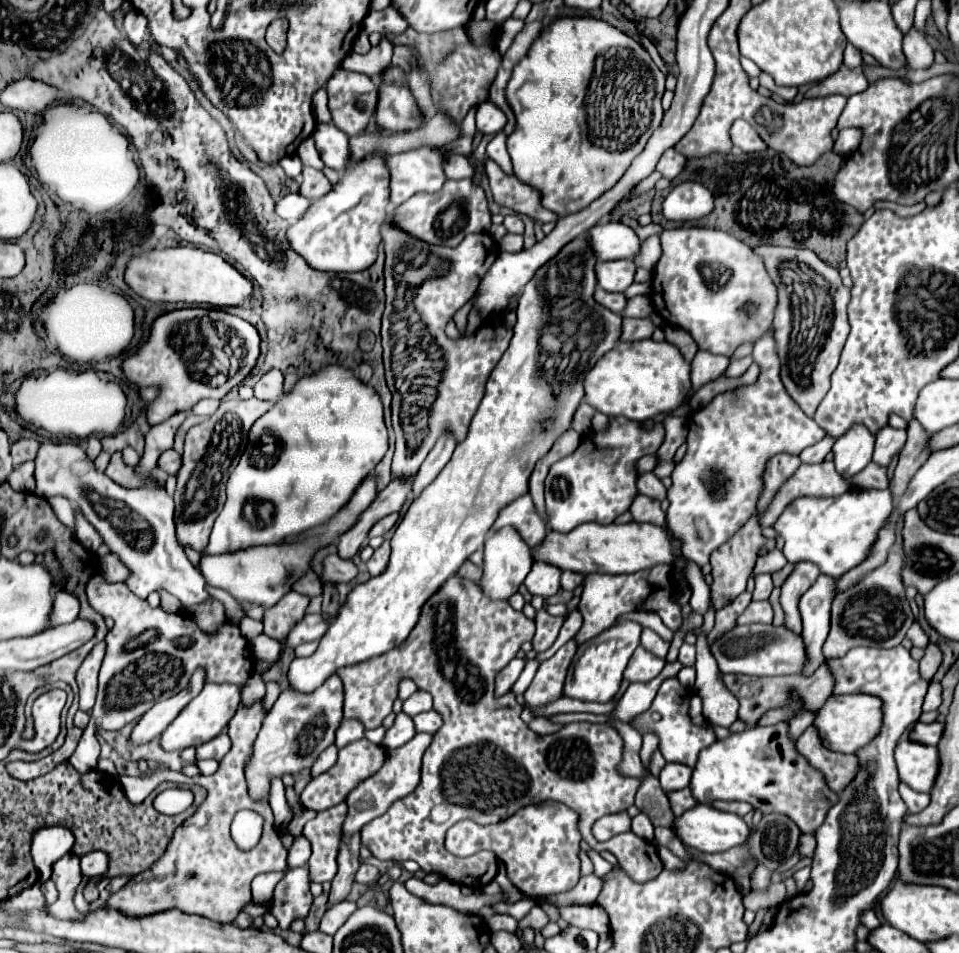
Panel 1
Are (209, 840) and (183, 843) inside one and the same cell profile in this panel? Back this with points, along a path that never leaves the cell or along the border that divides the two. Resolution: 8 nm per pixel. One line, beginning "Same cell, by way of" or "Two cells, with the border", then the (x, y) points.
Same cell, by way of (196, 839)

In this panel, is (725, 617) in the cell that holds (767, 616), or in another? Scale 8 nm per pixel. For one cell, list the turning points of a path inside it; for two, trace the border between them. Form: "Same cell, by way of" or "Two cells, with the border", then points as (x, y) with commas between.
Two cells, with the border (736, 625), (736, 619), (745, 611), (745, 608), (747, 608), (747, 606), (749, 606), (749, 604), (753, 601)

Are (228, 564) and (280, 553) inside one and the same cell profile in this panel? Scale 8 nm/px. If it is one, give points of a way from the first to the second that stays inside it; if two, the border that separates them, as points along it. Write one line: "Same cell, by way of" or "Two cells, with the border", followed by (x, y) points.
Same cell, by way of (234, 560)

